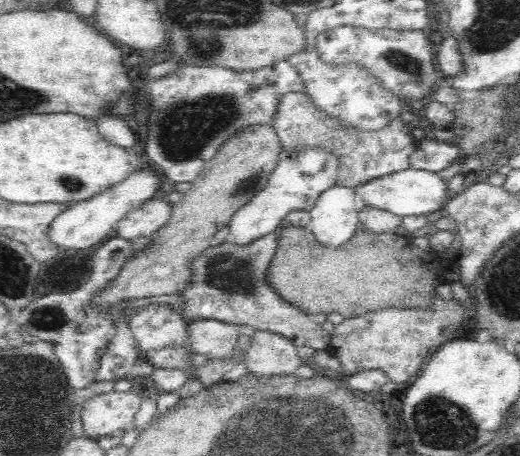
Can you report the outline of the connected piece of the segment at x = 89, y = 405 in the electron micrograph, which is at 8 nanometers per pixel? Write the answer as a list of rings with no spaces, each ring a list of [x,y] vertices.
[[[139,390],[110,391],[92,397],[82,405],[84,435],[96,440],[120,434],[131,425],[144,401]]]

